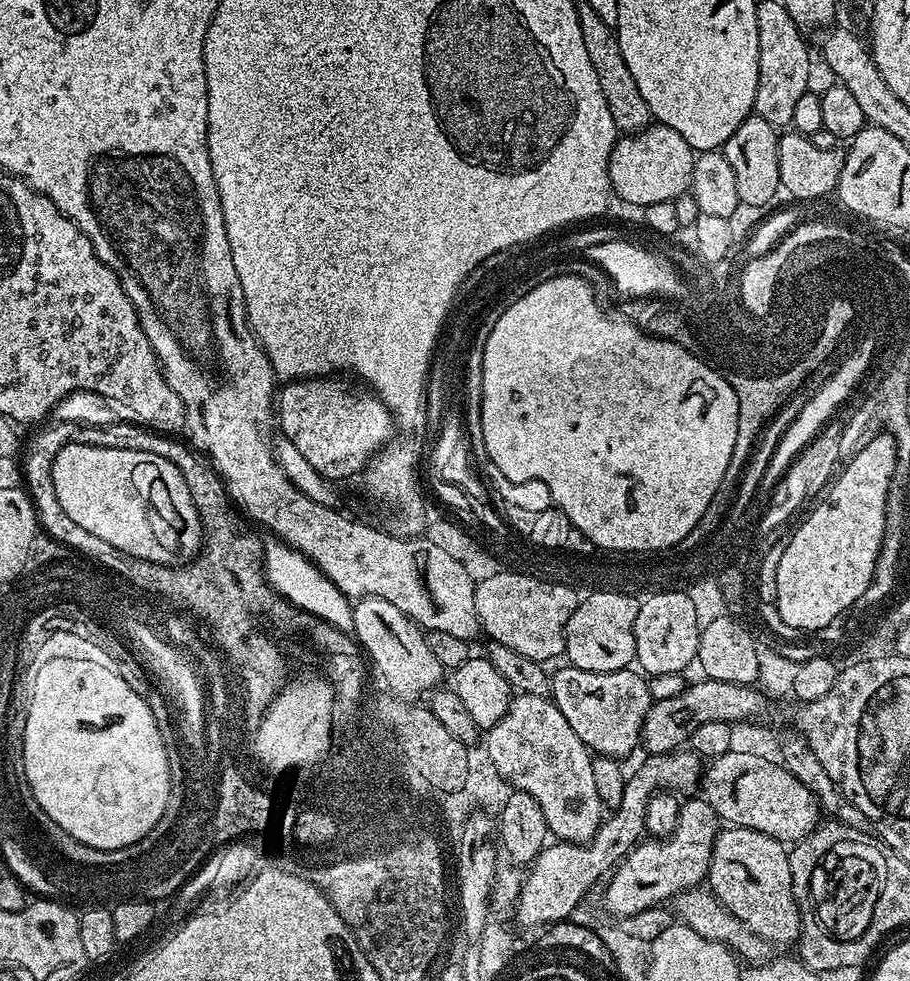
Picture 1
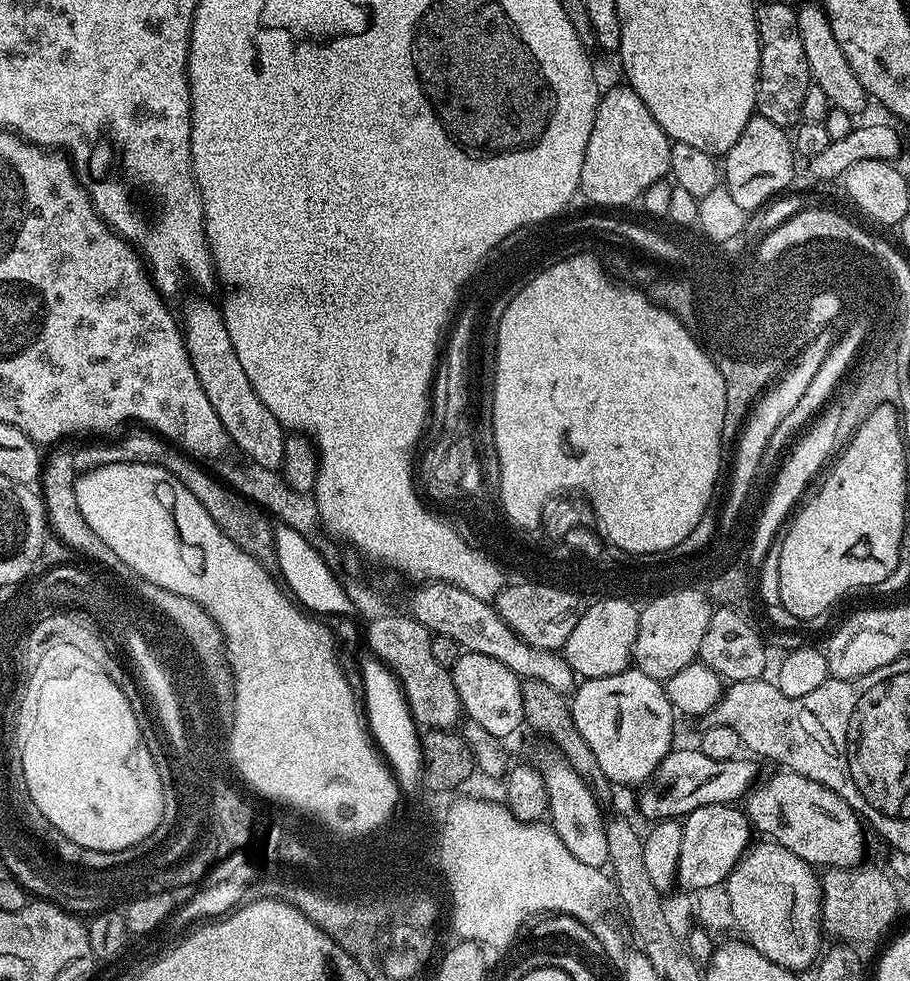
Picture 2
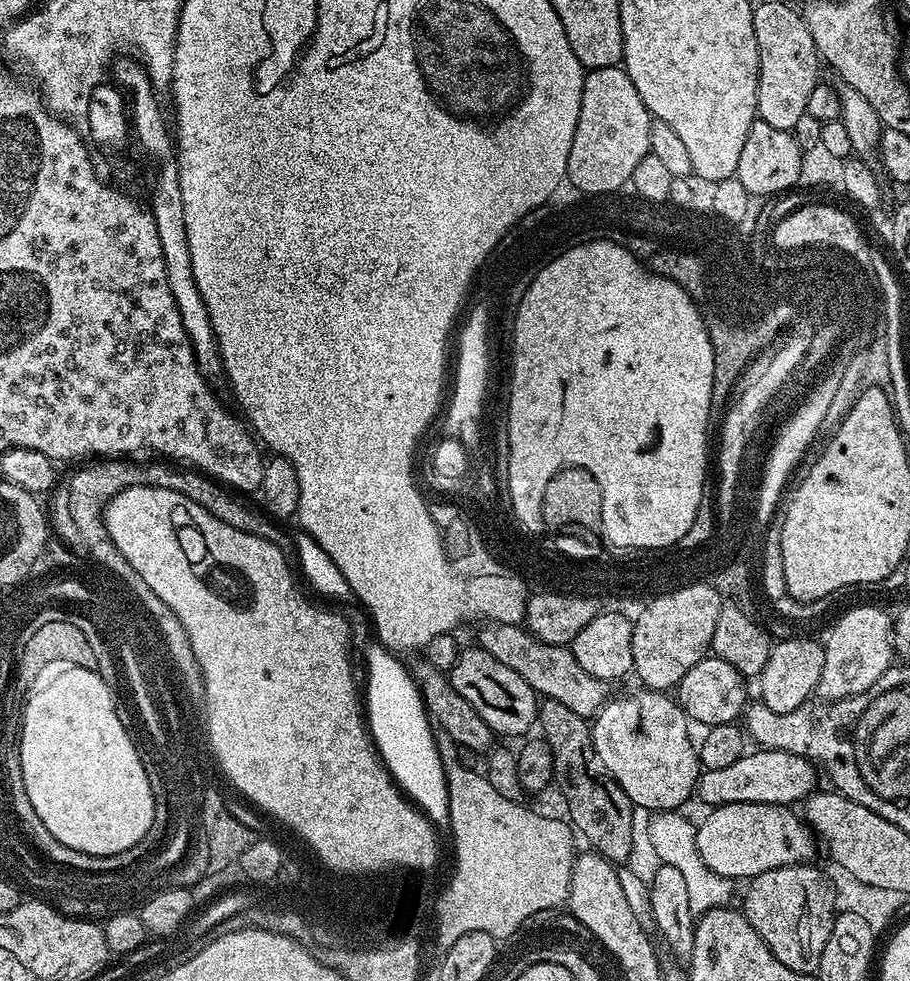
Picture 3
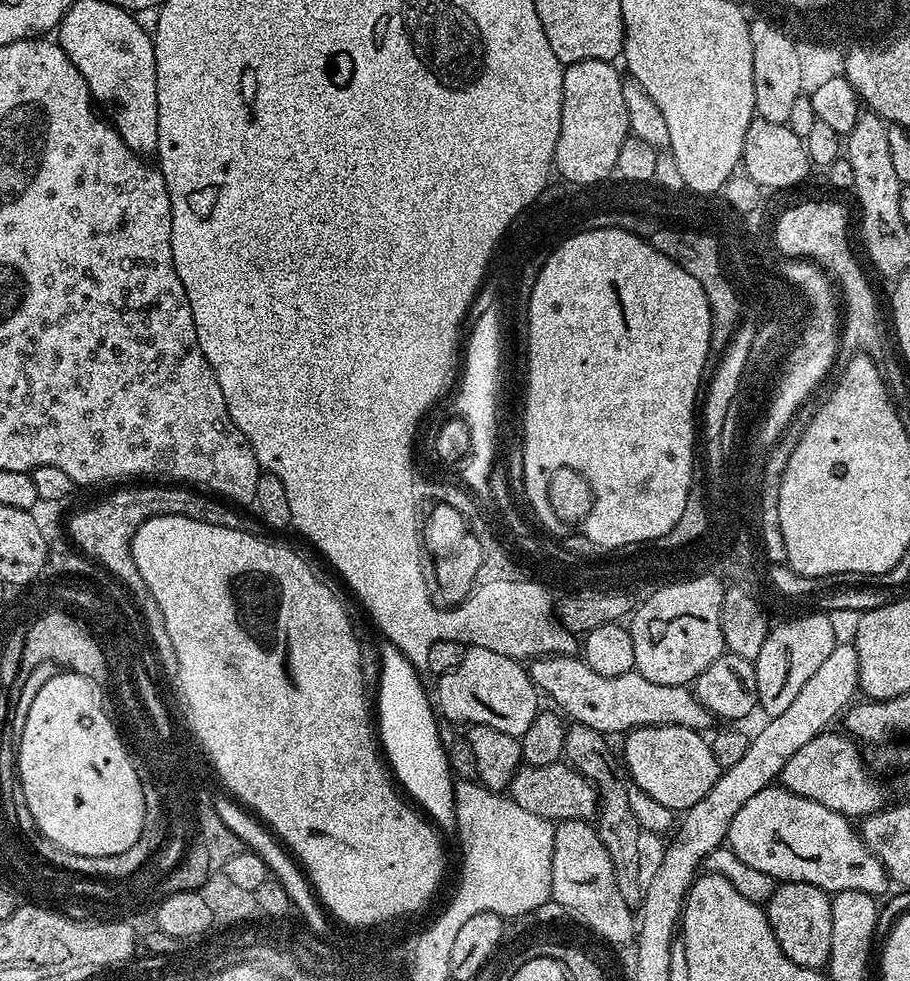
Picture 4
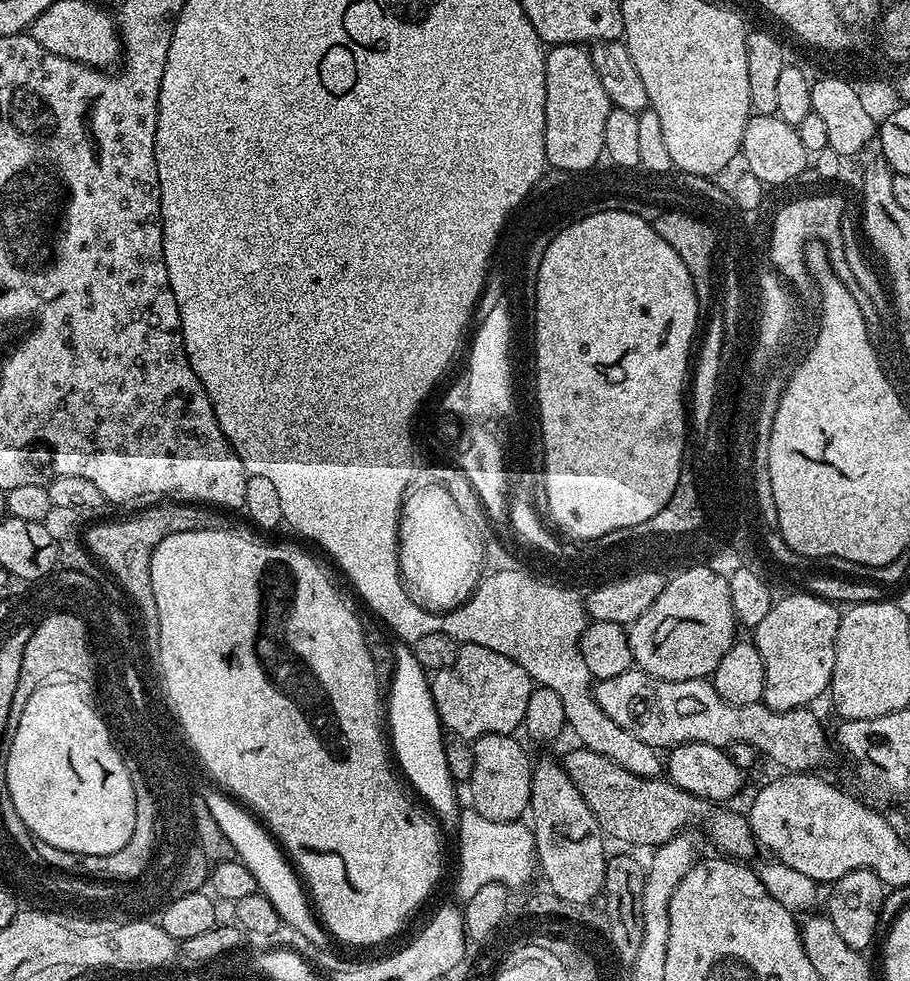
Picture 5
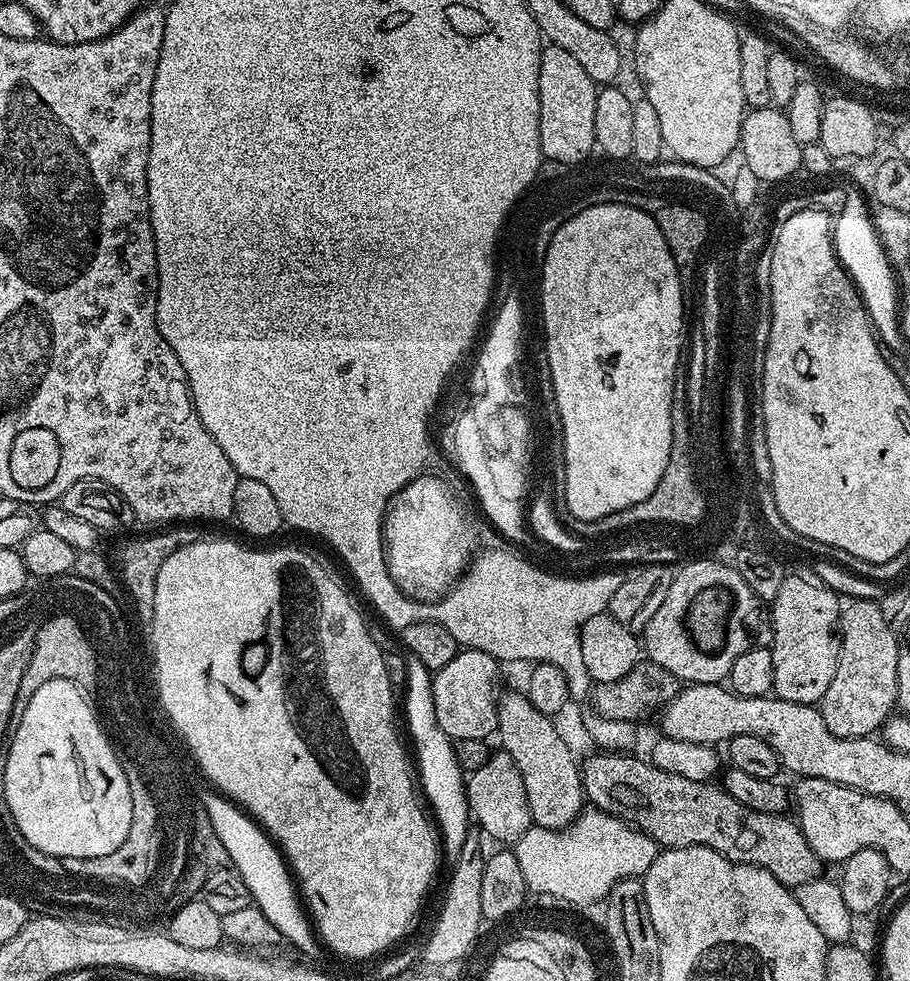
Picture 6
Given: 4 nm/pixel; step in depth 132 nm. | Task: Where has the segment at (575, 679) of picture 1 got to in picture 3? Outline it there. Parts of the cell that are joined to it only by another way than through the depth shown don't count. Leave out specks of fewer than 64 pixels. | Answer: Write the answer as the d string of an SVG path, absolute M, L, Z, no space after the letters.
M636 686L633 692L613 695L602 705L591 721L594 750L606 766L608 773L622 786L622 790L637 808L646 808L652 814L679 810L694 796L696 782L700 779L701 767L694 736L688 733L688 715L680 709L679 703L667 691Z

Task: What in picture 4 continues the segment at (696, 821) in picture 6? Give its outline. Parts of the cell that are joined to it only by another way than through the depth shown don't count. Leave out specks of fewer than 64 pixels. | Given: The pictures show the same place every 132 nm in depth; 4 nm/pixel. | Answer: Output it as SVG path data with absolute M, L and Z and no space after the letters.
M557 762L550 766L538 766L537 768L521 766L512 779L510 797L524 810L549 822L591 821L598 811L596 788L577 768L573 768L567 762Z

